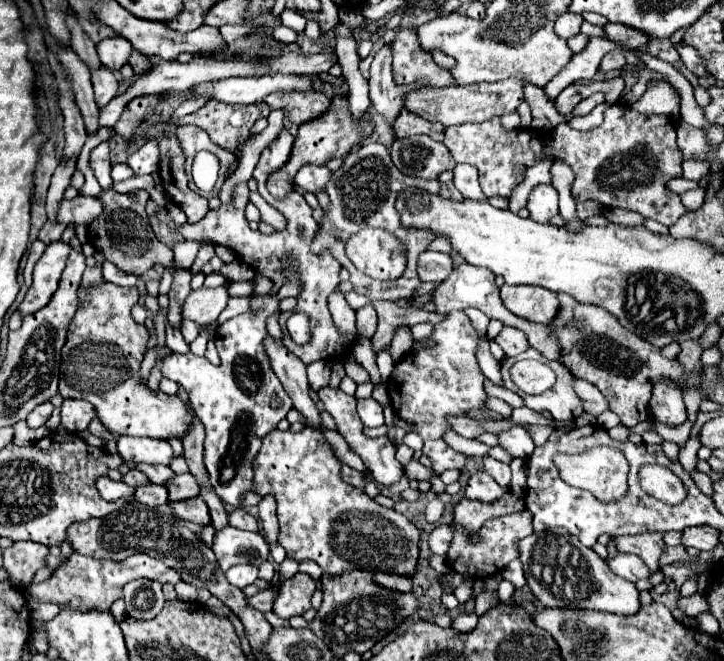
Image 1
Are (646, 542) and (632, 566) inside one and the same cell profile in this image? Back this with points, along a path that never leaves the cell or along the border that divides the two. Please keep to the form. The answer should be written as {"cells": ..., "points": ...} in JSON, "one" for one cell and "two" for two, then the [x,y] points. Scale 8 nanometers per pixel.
{"cells":"two","points":[[618,552],[632,553],[636,556],[641,557],[641,559],[644,561],[644,564],[647,565],[647,567],[652,571],[652,573]]}

